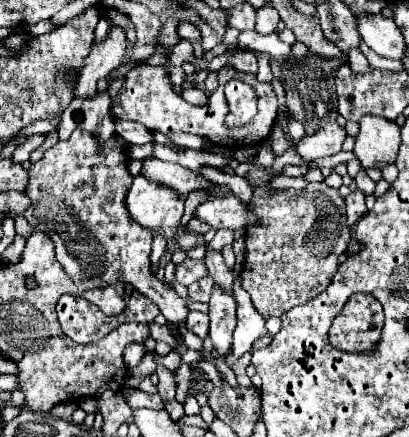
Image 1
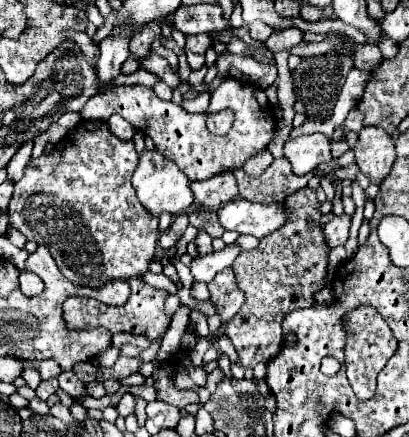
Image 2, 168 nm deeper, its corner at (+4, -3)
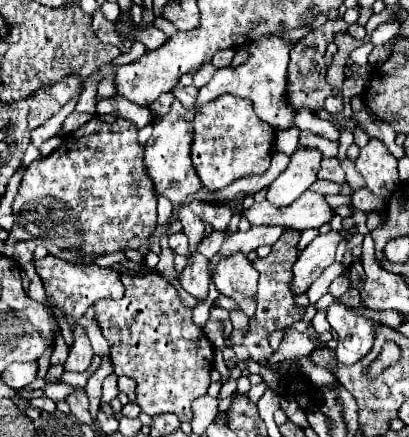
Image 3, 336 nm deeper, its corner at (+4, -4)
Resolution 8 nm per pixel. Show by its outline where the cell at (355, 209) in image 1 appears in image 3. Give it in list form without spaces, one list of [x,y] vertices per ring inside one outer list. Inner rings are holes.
[[[328,231],[326,235],[318,235],[312,243],[308,243],[296,265],[294,265],[294,281],[292,281],[292,291],[304,293],[314,279],[322,275],[322,271],[334,263],[334,253],[340,243],[342,235],[338,231]]]

